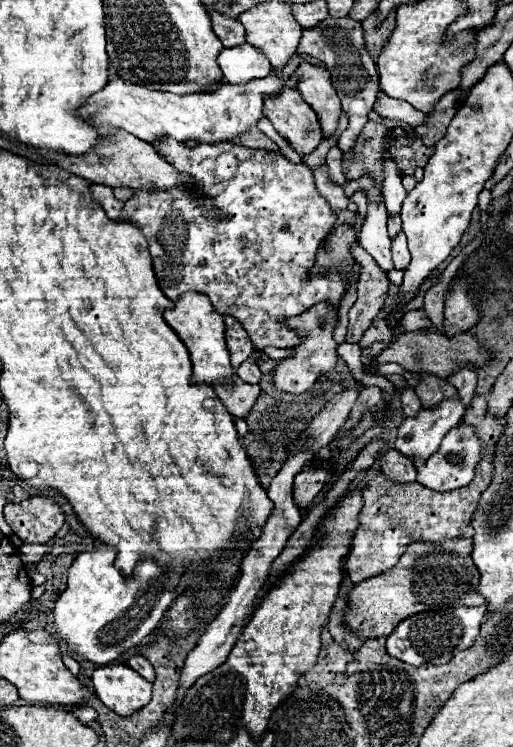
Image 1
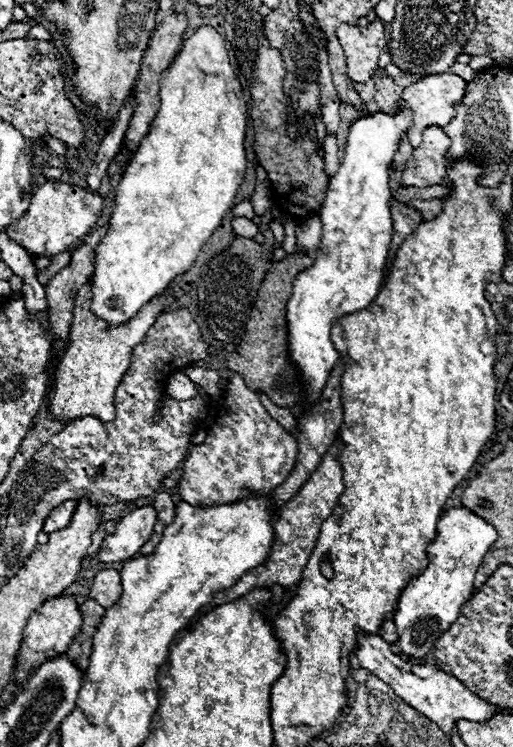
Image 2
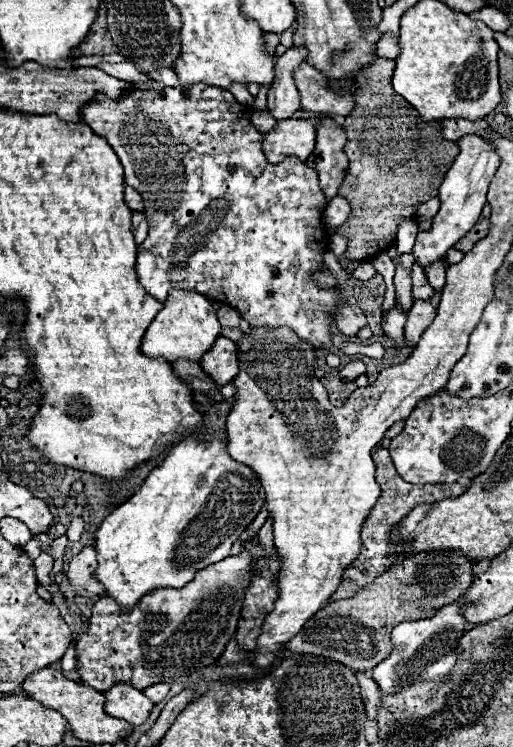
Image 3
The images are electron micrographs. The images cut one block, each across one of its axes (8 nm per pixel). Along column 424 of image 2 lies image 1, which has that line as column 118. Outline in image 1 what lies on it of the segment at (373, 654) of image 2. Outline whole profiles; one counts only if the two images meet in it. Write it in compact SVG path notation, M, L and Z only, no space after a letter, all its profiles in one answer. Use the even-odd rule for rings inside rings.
M112 664L96 668L92 674L96 696L118 716L132 716L150 702L152 684L128 666Z

